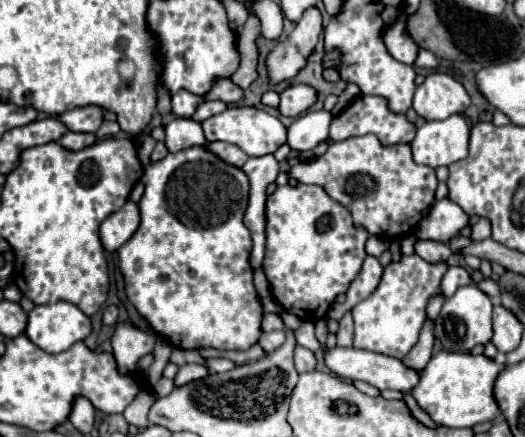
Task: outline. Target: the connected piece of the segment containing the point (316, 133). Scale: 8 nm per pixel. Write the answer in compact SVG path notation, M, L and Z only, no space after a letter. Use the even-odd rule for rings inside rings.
M326 109L322 111L310 111L302 117L298 117L288 127L288 145L296 151L310 151L316 145L328 141L328 129L334 115Z

